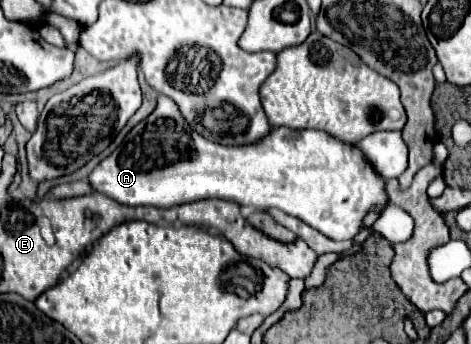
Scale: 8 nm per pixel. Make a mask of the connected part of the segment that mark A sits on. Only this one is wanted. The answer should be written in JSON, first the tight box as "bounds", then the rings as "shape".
{"bounds":[90,94,386,240],"shape":[[[160,94],[158,96],[158,104],[154,108],[154,112],[138,122],[130,134],[124,138],[122,146],[112,152],[106,160],[102,160],[90,174],[90,184],[94,186],[96,192],[102,192],[110,198],[114,198],[116,202],[120,204],[126,204],[126,206],[158,206],[158,208],[170,208],[170,206],[178,206],[178,204],[186,204],[186,202],[192,202],[192,200],[206,200],[206,198],[220,198],[220,200],[230,200],[230,202],[236,202],[238,206],[252,206],[256,210],[268,210],[268,208],[280,208],[282,212],[306,222],[308,226],[316,228],[318,232],[322,232],[324,236],[332,238],[332,240],[352,240],[360,230],[362,230],[362,218],[366,216],[366,212],[372,208],[372,206],[384,206],[386,204],[386,192],[384,192],[384,180],[366,164],[364,156],[350,144],[344,144],[340,140],[332,140],[332,136],[328,136],[326,132],[316,132],[316,130],[290,130],[290,128],[278,128],[278,130],[272,130],[270,136],[266,136],[264,140],[260,140],[258,144],[248,144],[248,146],[222,146],[222,144],[214,144],[206,138],[202,138],[198,132],[194,132],[188,122],[184,120],[184,116],[180,114],[178,106],[174,100],[170,100],[168,96]]]}

